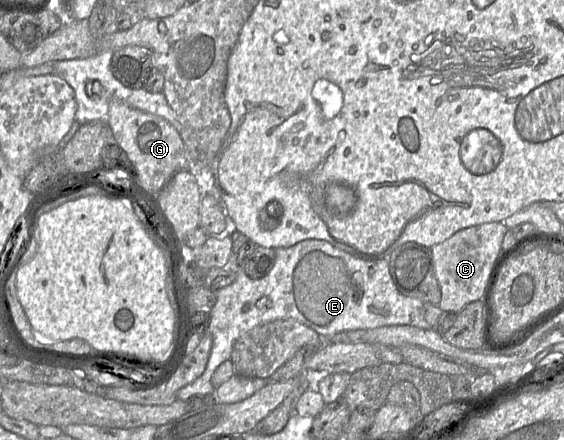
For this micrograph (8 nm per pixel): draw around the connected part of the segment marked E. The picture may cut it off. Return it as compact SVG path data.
M306 239L300 241L299 243L291 246L291 247L278 247L275 249L275 263L271 270L262 278L253 279L249 277L243 270L238 270L236 274L235 280L216 291L216 302L214 306L210 310L210 321L209 321L209 331L212 334L213 343L211 347L211 352L209 355L209 359L206 365L204 372L191 383L183 386L177 392L177 399L186 401L192 396L210 396L214 392L214 386L212 384L211 378L215 369L225 360L230 359L232 348L236 339L242 334L245 333L257 325L261 325L264 323L268 323L274 320L280 319L294 319L310 328L315 330L324 340L331 341L332 338L337 338L339 334L344 333L350 330L357 329L369 329L376 328L381 326L390 326L390 325L410 325L423 329L431 328L427 321L424 319L421 308L423 306L423 302L417 298L408 297L398 292L396 289L393 280L389 271L389 261L384 260L383 258L376 259L362 259L356 256L353 256L345 251L342 251L331 243L325 240L320 239Z

